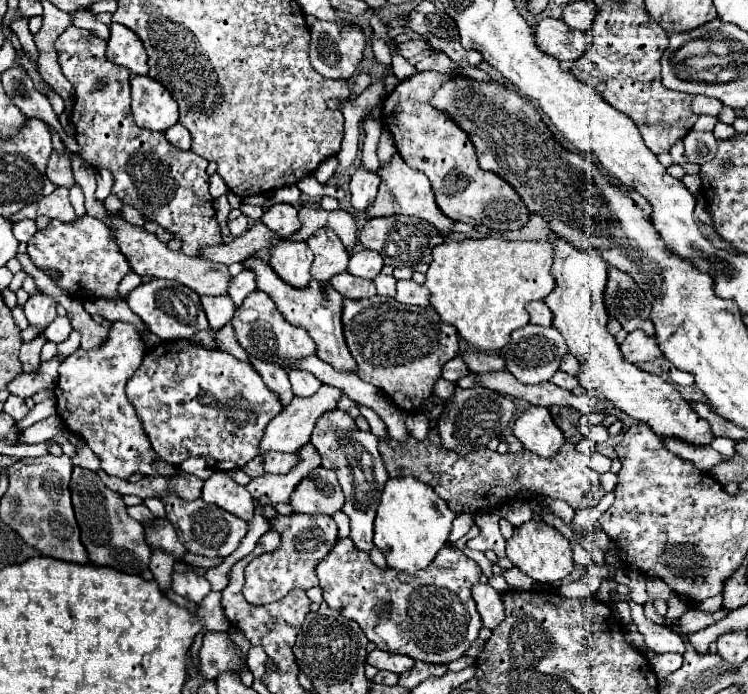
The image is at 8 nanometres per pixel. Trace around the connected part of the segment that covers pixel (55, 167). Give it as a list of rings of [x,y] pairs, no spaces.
[[[52,152],[48,166],[46,166],[46,176],[52,180],[54,186],[72,186],[74,184],[70,160],[58,152]]]

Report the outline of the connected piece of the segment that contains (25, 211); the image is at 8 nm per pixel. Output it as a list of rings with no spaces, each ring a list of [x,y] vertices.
[[[56,188],[50,196],[44,196],[42,200],[34,202],[34,204],[28,204],[18,214],[14,214],[10,220],[12,222],[18,222],[22,218],[32,218],[34,220],[40,214],[44,214],[48,218],[58,218],[58,220],[64,220],[64,222],[72,222],[76,218],[76,214],[74,214],[74,208],[68,200],[68,188]]]

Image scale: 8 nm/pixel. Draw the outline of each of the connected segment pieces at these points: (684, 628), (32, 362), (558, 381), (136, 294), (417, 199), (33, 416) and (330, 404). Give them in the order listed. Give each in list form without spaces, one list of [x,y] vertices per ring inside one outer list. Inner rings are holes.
[[[688,610],[688,612],[680,618],[680,622],[674,626],[674,630],[688,636],[688,634],[692,634],[692,632],[704,630],[706,626],[722,620],[724,616],[726,616],[726,612],[722,612],[722,610],[718,610],[718,612],[714,612],[714,614],[704,614],[704,612],[698,612],[698,610]]]
[[[38,336],[32,342],[22,344],[22,348],[20,348],[20,362],[22,362],[24,374],[36,374],[38,372],[38,368],[40,368],[40,350],[42,350],[44,342],[46,342],[46,338]]]
[[[558,372],[556,376],[554,376],[554,380],[552,380],[556,386],[560,386],[560,388],[564,388],[564,390],[570,390],[570,392],[574,392],[580,384],[578,384],[578,380],[574,378],[574,376],[570,376],[570,374],[566,374],[566,372]]]
[[[152,280],[148,284],[140,284],[126,296],[126,302],[128,302],[130,310],[142,318],[142,322],[148,326],[148,330],[152,334],[160,336],[162,340],[188,338],[198,330],[210,328],[206,314],[202,310],[202,304],[200,304],[200,296],[194,290],[182,286],[174,280]]]
[[[394,154],[392,162],[388,166],[380,166],[378,174],[382,176],[382,184],[378,190],[378,196],[374,200],[374,204],[370,204],[370,208],[366,208],[366,218],[376,218],[376,216],[394,216],[394,214],[404,214],[404,216],[418,216],[430,224],[434,224],[438,228],[438,232],[442,234],[450,234],[454,228],[454,220],[450,220],[446,214],[442,214],[442,210],[438,208],[432,188],[430,188],[430,180],[418,172],[412,170],[402,158],[400,154]]]
[[[49,398],[39,404],[35,404],[35,406],[28,413],[28,416],[21,421],[18,421],[16,424],[18,428],[25,429],[32,426],[36,422],[39,422],[51,415],[55,415],[56,412],[55,401],[53,398]]]
[[[322,384],[322,388],[320,388],[314,396],[310,396],[310,398],[294,398],[294,400],[290,402],[290,406],[286,406],[286,408],[268,424],[268,428],[266,428],[266,432],[264,432],[264,438],[262,438],[262,442],[260,442],[260,454],[258,454],[254,460],[250,460],[246,466],[242,466],[242,470],[244,470],[248,476],[252,476],[252,478],[262,476],[262,474],[264,474],[264,470],[262,470],[264,452],[268,452],[268,450],[276,450],[276,452],[296,452],[300,446],[308,444],[316,420],[318,420],[320,416],[324,416],[326,412],[338,408],[338,400],[340,400],[342,396],[344,396],[344,392],[342,392],[340,388]]]

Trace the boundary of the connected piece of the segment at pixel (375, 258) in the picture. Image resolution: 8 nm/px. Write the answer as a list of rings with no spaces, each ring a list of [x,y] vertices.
[[[360,250],[354,252],[350,256],[350,264],[348,264],[348,272],[352,276],[360,276],[360,278],[368,278],[372,280],[374,276],[380,274],[384,262],[382,256],[378,256],[378,252],[370,252],[370,250]]]

